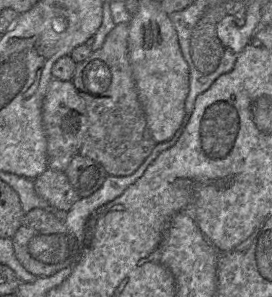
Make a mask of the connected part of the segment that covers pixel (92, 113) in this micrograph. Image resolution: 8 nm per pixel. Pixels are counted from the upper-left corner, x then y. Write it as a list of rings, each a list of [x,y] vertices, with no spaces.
[[[117,24],[106,36],[102,47],[77,63],[72,82],[82,98],[87,117],[88,128],[78,154],[99,163],[113,176],[128,176],[134,173],[152,152],[157,144],[150,134],[146,118],[139,102],[131,64],[128,57],[129,24]]]

